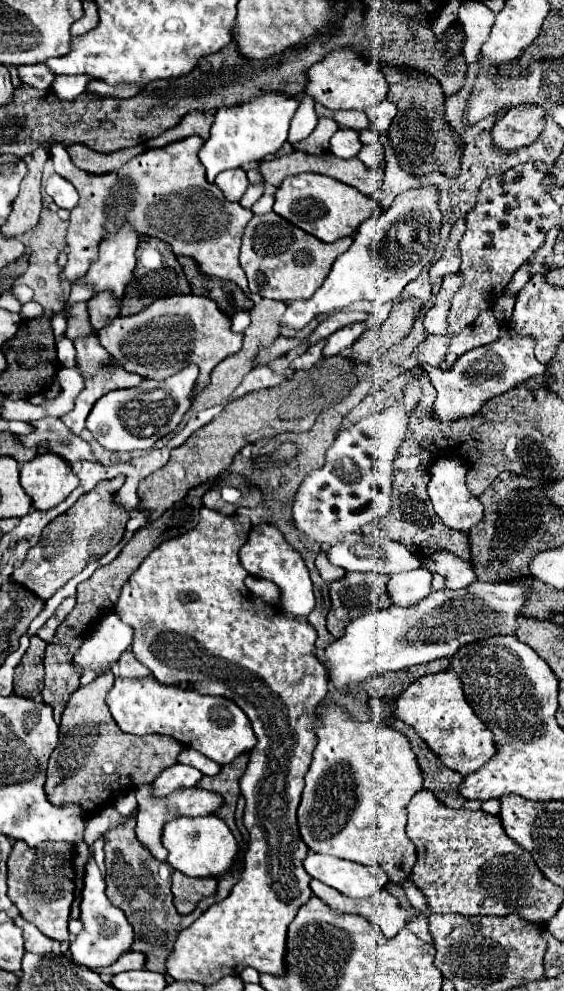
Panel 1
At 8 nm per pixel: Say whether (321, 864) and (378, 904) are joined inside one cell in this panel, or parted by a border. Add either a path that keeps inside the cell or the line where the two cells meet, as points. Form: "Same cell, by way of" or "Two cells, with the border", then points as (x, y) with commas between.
Two cells, with the border (312, 879), (318, 879), (322, 884), (333, 887), (339, 893), (353, 899), (373, 897), (373, 895), (377, 895), (379, 891), (385, 889)

